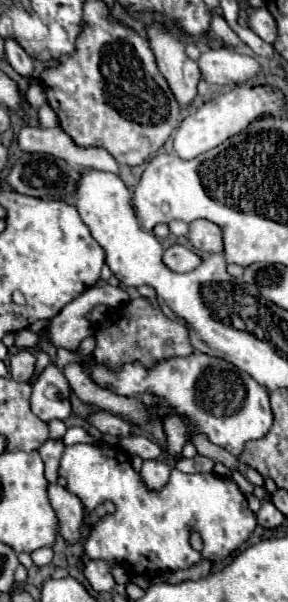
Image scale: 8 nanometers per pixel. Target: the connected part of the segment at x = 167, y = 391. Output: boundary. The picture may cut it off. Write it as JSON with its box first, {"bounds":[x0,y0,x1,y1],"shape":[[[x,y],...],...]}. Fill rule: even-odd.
{"bounds":[92,352,272,456],"shape":[[[194,352],[186,358],[164,360],[148,370],[142,364],[126,364],[116,374],[104,366],[96,366],[92,370],[92,380],[98,386],[124,396],[146,390],[154,392],[156,396],[162,396],[164,402],[178,412],[176,416],[164,418],[164,432],[168,436],[170,456],[180,454],[184,442],[190,436],[190,430],[204,432],[210,438],[210,442],[238,456],[244,448],[244,442],[266,436],[266,432],[272,426],[270,396],[266,388],[260,386],[250,374],[232,366],[230,362],[200,352]],[[182,416],[188,416],[190,420],[184,420]]]}

